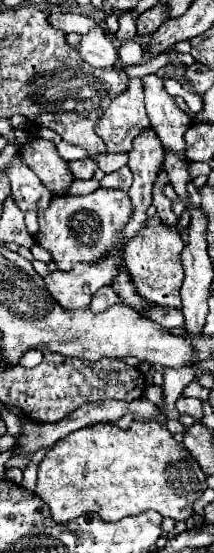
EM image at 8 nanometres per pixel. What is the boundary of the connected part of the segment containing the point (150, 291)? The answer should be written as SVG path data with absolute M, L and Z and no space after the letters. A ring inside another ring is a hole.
M154 217L124 249L124 267L136 287L136 293L152 305L168 305L180 309L180 285L184 279L180 251L184 249L180 233L168 229Z

